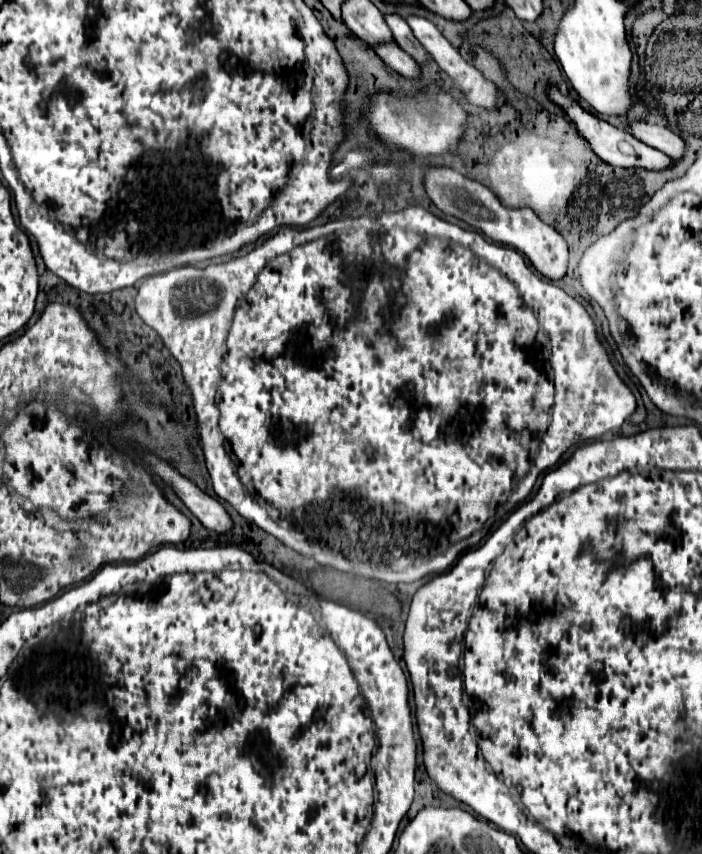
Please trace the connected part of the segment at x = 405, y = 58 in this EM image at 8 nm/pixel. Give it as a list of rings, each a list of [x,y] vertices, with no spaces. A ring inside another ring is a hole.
[[[394,40],[376,44],[376,46],[372,46],[372,50],[384,60],[386,66],[394,68],[394,70],[400,72],[402,76],[406,76],[406,78],[416,78],[416,76],[418,76],[420,68],[418,68],[416,60],[414,60],[410,54],[406,54]]]

